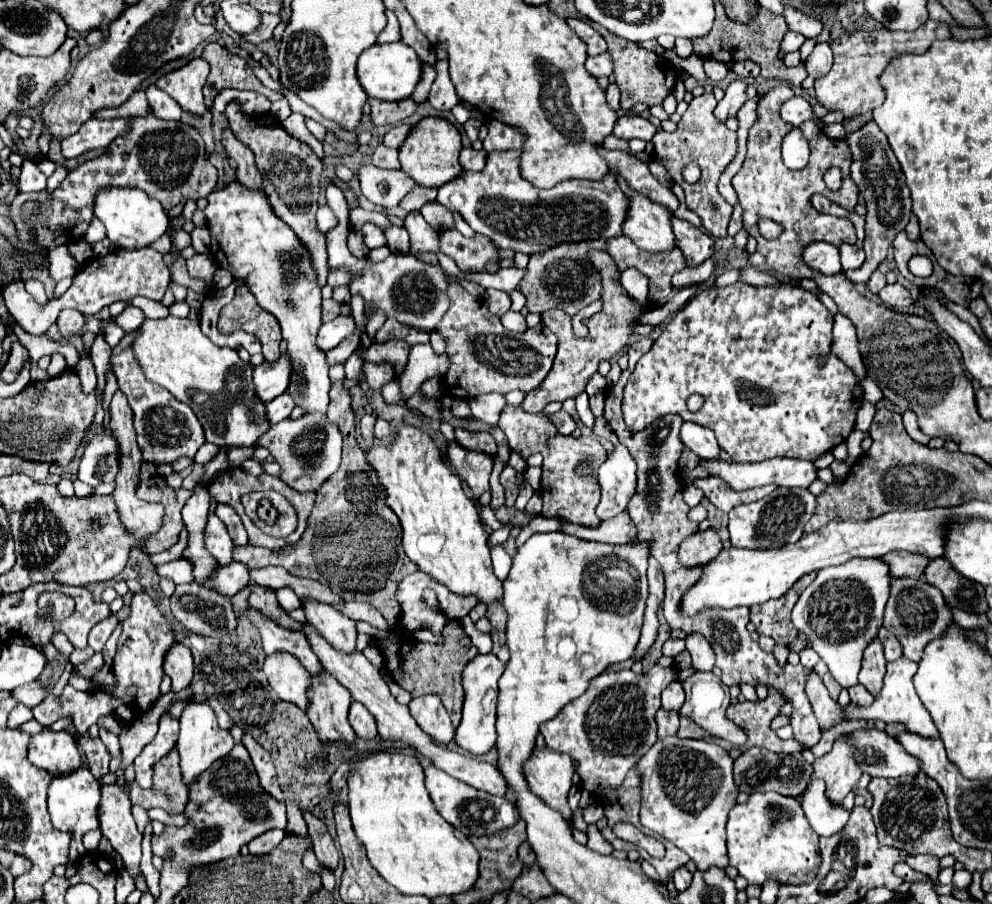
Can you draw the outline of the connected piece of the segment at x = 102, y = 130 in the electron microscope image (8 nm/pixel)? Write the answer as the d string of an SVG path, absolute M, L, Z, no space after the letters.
M91 117L79 129L79 133L67 137L61 143L63 155L67 159L73 159L73 157L79 157L79 155L83 155L87 151L93 151L93 149L105 149L105 147L109 147L113 137L121 137L123 133L127 133L129 125L131 125L131 119L103 121L103 119Z

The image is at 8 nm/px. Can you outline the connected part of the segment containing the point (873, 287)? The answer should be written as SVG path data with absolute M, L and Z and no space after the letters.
M875 271L875 273L871 275L871 279L867 281L867 287L869 287L871 293L879 293L885 285L887 285L887 281L885 281L885 275L883 275L881 271Z

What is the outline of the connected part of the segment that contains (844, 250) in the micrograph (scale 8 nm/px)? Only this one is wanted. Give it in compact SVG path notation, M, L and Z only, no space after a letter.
M843 243L839 247L839 251L841 251L841 263L843 263L843 269L845 271L847 269L859 269L863 265L863 261L865 261L865 251L859 245Z

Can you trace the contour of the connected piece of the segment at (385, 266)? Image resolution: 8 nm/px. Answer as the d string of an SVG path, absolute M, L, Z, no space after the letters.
M329 183L327 189L327 205L333 209L333 213L339 217L339 225L327 233L327 253L329 253L329 269L339 269L339 267L349 267L357 277L349 283L351 293L359 293L365 299L365 309L375 311L385 311L387 317L395 317L397 321L411 325L421 331L435 331L437 323L441 321L443 313L449 307L449 297L447 297L447 275L443 273L441 267L429 265L425 261L419 261L411 255L389 255L381 263L369 263L367 259L357 259L351 255L347 247L347 201L343 197L343 191L335 185Z

